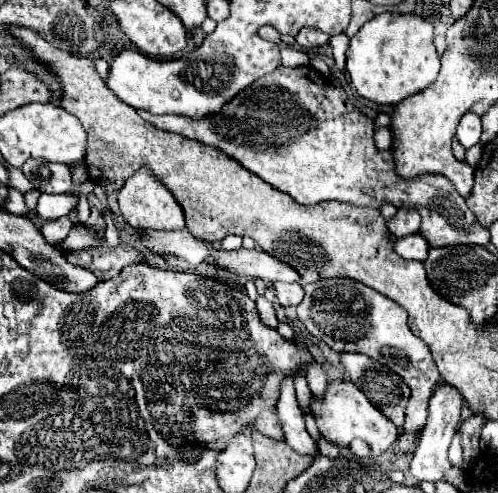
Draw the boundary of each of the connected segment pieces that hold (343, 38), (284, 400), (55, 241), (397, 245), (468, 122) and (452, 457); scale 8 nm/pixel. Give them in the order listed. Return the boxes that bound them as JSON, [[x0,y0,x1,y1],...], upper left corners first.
[[330,32,348,74],[278,378,318,456],[40,216,74,246],[394,234,428,260],[456,112,482,150],[448,431,464,470]]

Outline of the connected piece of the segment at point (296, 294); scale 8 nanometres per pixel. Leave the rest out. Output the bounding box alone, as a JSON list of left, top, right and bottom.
[272,282,302,306]

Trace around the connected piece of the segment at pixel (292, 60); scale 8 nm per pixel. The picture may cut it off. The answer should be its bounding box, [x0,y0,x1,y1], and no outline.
[282,46,310,68]

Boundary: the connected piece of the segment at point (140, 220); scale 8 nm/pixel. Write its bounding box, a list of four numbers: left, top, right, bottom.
[118,168,186,230]

